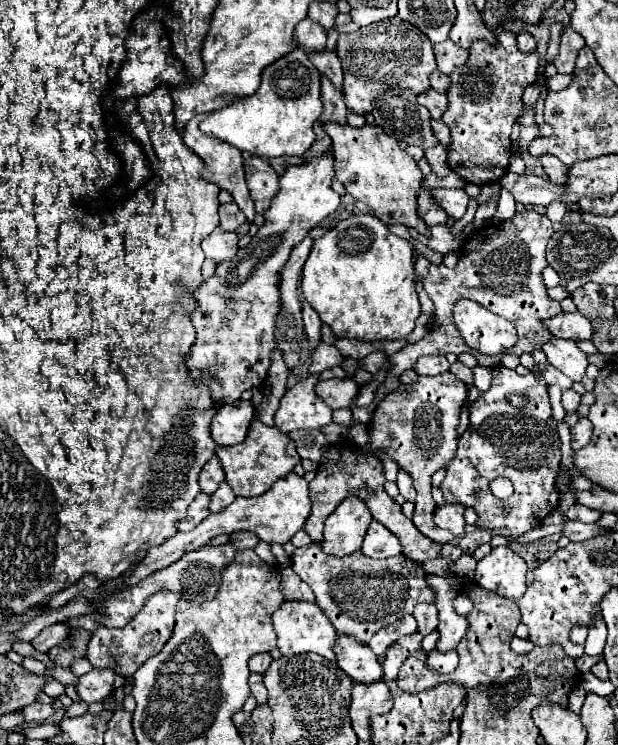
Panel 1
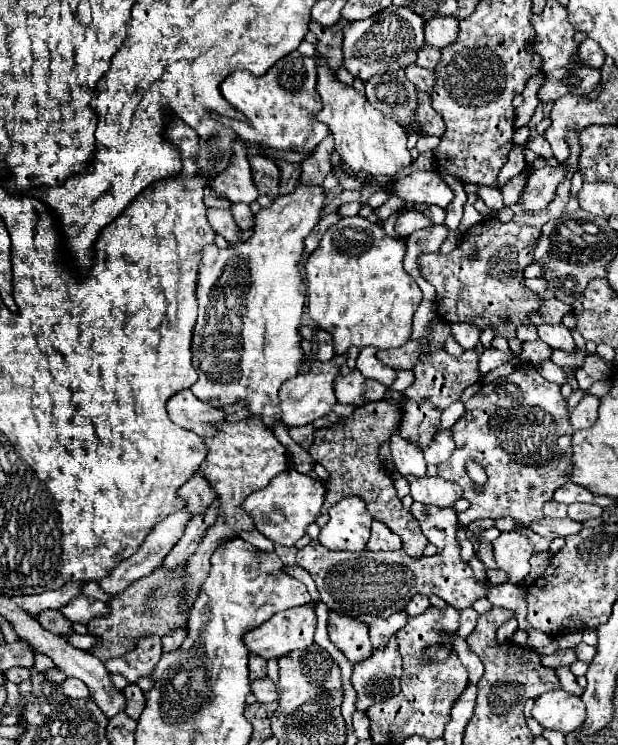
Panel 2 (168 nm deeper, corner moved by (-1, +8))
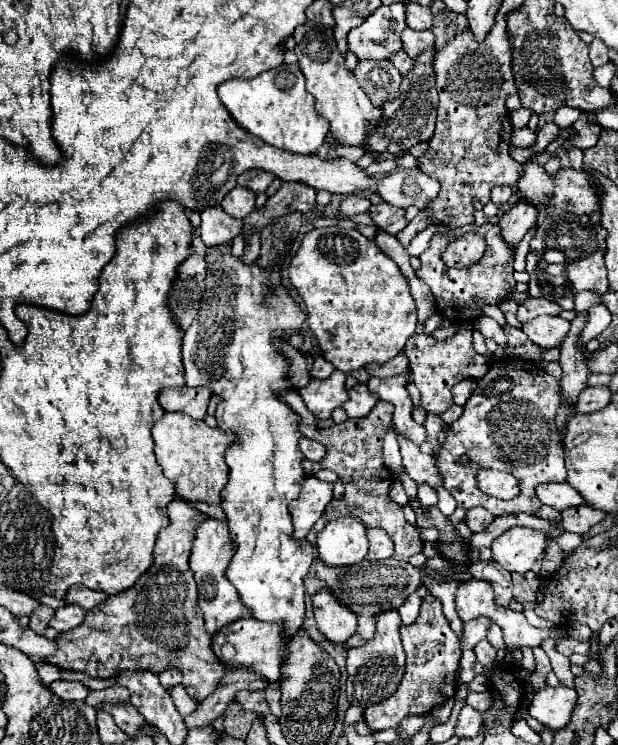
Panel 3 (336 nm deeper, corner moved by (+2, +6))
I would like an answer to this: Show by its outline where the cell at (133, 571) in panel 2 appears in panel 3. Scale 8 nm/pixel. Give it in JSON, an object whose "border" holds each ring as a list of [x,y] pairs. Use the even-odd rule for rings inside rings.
{"border":[[[74,585],[66,593],[66,603],[78,603],[78,605],[90,609],[90,607],[96,607],[98,603],[106,601],[108,597],[110,595],[104,593],[104,591],[94,591],[94,589],[88,589],[88,587],[82,587],[82,585]]]}

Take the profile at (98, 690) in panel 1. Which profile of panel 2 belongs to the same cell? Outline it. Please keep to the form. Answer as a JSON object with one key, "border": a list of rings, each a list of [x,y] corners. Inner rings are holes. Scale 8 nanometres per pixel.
{"border":[[[67,677],[61,685],[57,685],[57,693],[69,697],[69,699],[83,699],[89,697],[89,689],[85,687],[85,683],[81,679],[73,679]]]}

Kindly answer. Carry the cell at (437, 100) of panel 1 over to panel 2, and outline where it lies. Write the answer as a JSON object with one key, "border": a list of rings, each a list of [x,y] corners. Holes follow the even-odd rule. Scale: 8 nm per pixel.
{"border":[[[417,63],[409,65],[409,69],[405,69],[405,75],[407,75],[407,79],[409,79],[419,91],[425,91],[425,93],[429,93],[429,91],[433,89],[433,85],[435,85],[435,75],[433,75],[433,71],[423,69],[423,67],[419,67]]]}

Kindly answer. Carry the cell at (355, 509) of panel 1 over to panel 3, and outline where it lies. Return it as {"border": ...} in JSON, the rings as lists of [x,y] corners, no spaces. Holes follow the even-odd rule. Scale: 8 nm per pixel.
{"border":[[[344,515],[328,521],[318,533],[318,557],[330,565],[354,565],[366,557],[368,537],[366,527],[354,517]]]}

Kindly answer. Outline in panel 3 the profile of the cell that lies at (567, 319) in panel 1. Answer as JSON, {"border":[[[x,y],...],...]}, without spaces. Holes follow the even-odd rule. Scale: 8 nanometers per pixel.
{"border":[[[530,297],[526,303],[522,303],[518,307],[516,317],[518,317],[520,323],[528,323],[528,321],[540,317],[540,315],[552,315],[552,317],[556,317],[556,315],[560,315],[560,311],[562,311],[562,307],[558,307],[558,303],[550,303],[546,299],[534,299],[534,297]]]}

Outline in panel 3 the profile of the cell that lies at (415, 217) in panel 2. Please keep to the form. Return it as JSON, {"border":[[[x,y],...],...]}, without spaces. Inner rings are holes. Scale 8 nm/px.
{"border":[[[384,201],[378,203],[378,205],[372,205],[370,215],[372,215],[374,225],[384,229],[390,235],[396,235],[398,231],[402,231],[408,225],[406,217],[402,217],[402,209],[400,207],[390,207]]]}

